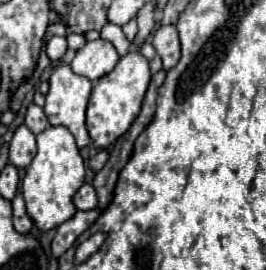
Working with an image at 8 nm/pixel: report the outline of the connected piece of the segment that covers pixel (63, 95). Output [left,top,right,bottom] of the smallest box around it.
[44,63,92,147]

